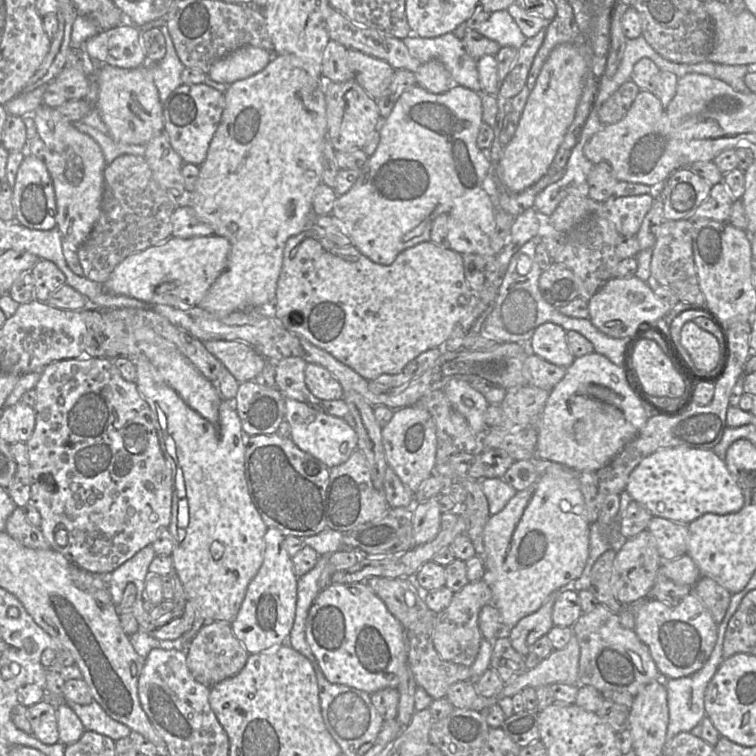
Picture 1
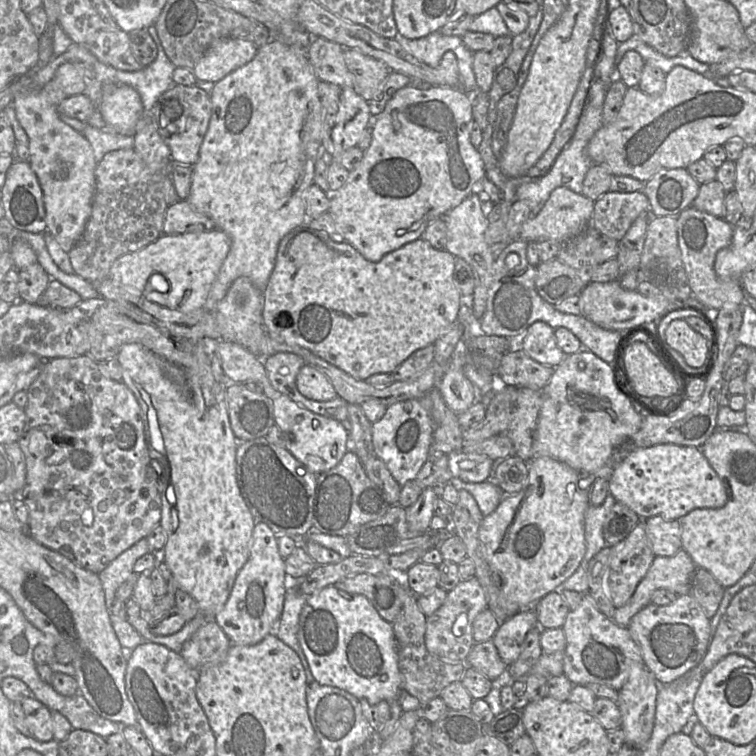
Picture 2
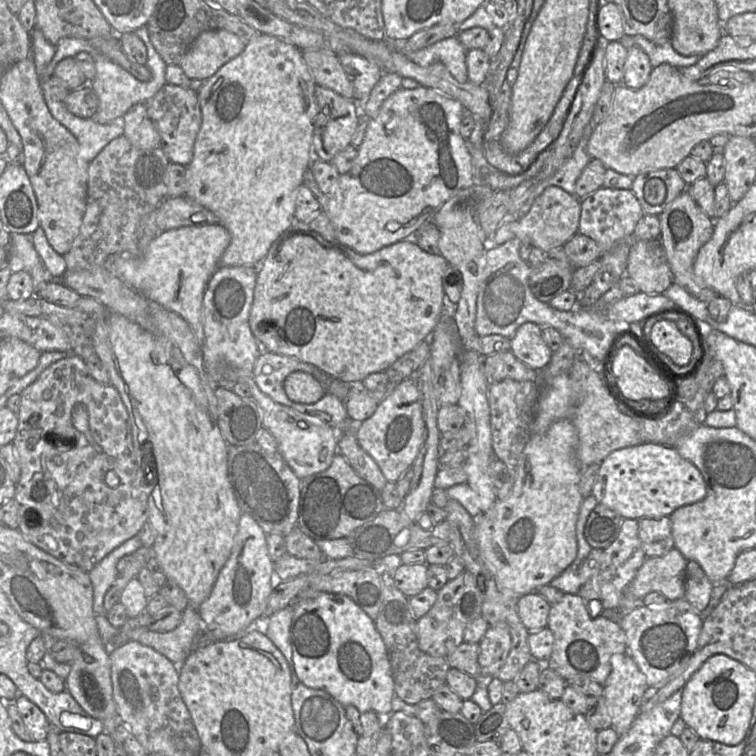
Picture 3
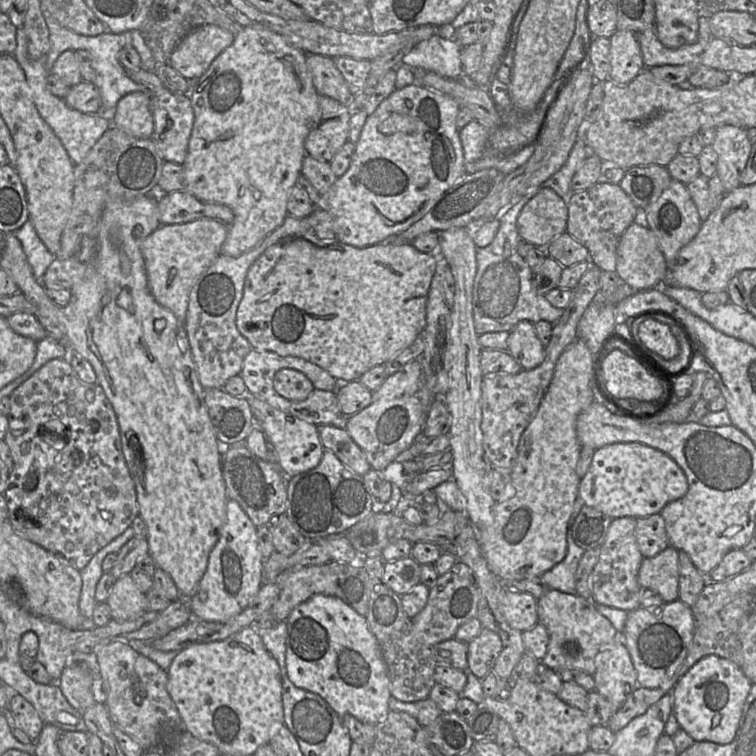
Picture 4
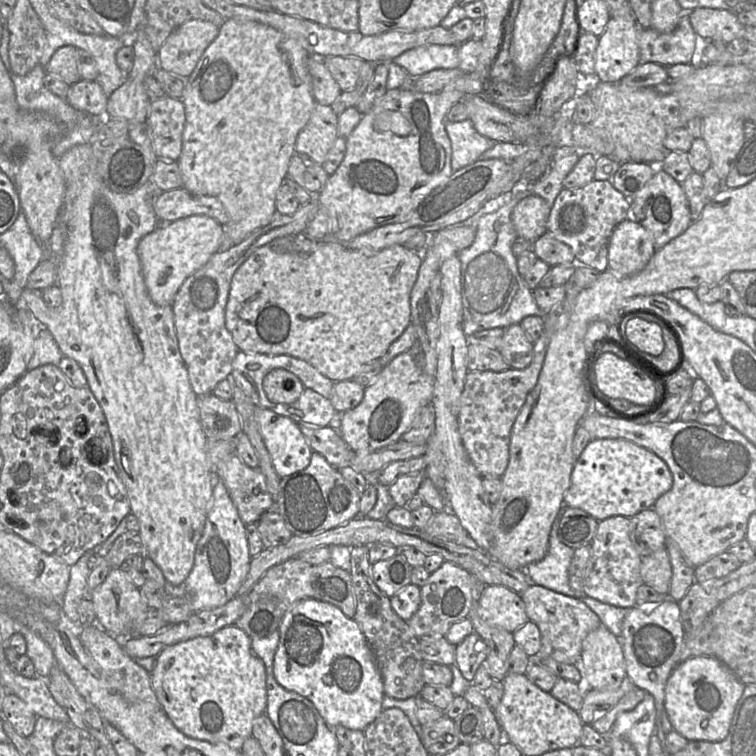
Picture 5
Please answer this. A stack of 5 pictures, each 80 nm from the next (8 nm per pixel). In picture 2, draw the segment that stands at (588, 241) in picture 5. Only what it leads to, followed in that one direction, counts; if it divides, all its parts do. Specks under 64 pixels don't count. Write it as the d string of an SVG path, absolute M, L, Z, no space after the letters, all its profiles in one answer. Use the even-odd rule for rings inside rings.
M609 191L594 201L589 227L620 241L634 221L647 209L649 200L642 191Z

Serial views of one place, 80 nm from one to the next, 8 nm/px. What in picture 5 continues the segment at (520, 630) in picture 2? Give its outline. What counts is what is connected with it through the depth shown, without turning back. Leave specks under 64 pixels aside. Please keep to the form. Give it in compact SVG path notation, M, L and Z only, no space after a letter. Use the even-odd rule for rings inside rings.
M474 632L456 645L455 666L459 669L464 679L471 682L477 669L485 661L487 655L487 644Z

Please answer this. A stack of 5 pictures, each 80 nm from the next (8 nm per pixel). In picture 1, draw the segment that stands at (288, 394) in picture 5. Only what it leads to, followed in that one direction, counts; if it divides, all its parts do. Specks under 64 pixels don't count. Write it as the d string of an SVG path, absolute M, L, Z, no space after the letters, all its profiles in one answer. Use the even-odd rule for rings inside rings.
M309 363L305 368L305 383L310 392L321 400L339 400L344 391L340 382L326 368Z

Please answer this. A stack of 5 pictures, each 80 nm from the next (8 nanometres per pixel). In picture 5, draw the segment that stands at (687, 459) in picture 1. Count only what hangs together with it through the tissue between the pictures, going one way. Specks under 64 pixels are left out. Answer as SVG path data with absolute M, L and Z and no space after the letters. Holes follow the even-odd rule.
M593 439L576 460L571 485L564 495L564 506L580 508L598 521L612 516L633 517L653 508L656 501L673 485L673 475L666 462L654 452L626 439Z

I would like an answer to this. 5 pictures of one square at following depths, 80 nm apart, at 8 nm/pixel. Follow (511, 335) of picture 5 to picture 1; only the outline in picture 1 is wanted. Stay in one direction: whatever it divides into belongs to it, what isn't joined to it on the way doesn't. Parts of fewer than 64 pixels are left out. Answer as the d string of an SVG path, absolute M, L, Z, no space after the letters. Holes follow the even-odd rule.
M547 322L535 330L527 344L533 354L555 365L569 367L576 357L568 348L566 334L560 325Z

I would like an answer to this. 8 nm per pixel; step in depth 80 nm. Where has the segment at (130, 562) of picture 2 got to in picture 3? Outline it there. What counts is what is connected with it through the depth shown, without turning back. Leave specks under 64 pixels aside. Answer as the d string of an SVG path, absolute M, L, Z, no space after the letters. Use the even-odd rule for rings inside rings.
M136 535L115 548L88 572L93 586L93 611L96 617L105 615L104 596L116 579L118 561L141 546L143 543Z

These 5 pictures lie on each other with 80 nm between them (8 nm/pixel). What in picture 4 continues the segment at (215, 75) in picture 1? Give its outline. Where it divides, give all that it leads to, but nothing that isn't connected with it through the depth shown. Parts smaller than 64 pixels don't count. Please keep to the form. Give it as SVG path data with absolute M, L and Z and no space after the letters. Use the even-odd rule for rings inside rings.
M217 25L193 29L179 43L168 64L185 79L197 79L235 39L235 35Z

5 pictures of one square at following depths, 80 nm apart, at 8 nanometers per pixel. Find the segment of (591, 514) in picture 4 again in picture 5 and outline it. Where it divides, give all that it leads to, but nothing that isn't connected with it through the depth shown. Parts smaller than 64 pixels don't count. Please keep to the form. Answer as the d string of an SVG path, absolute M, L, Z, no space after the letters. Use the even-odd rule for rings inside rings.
M563 506L555 520L557 537L573 549L591 545L599 522L580 508Z

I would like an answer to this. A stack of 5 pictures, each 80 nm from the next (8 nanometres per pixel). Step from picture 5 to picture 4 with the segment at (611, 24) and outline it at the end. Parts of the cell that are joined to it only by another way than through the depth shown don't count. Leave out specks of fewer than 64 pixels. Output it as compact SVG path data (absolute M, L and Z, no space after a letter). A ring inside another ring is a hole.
M618 29L610 40L610 81L626 85L646 67L637 41L637 34Z

